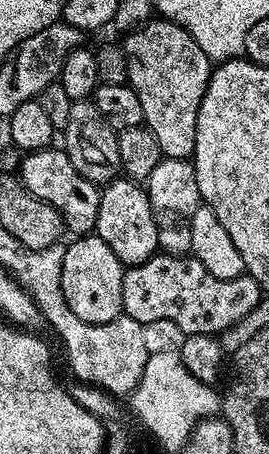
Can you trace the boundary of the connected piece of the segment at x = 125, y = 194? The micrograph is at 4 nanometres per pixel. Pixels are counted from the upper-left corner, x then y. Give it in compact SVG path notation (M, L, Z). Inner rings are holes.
M117 177L107 184L100 192L98 205L98 221L95 234L99 235L120 262L125 265L144 263L157 254L158 225L154 225L154 213L148 200L148 192L139 182L127 177Z

